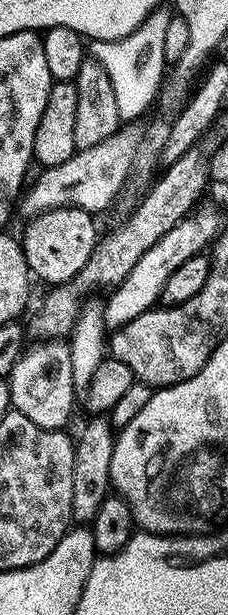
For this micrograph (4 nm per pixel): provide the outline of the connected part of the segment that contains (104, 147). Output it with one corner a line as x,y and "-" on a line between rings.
139,122
124,123
111,137
105,138
103,142
98,142
88,149
78,149
65,162
61,162
52,168
43,168
40,176
35,181
30,181
29,187
22,193
17,204
17,212
23,218
39,216
42,212
47,212
51,208
80,208
92,214
100,214
115,200
115,195
122,188
127,180
127,175
131,172
131,167
135,164
135,159
140,159
143,138
145,135
144,125

